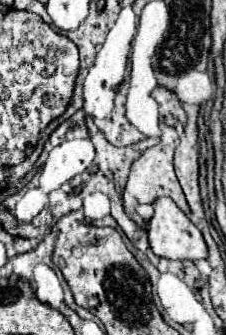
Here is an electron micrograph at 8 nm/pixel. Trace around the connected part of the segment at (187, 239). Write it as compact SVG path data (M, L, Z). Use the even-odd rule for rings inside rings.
M158 198L154 202L154 216L148 222L150 248L156 256L168 260L200 260L208 256L208 246L196 224L176 206L172 198Z

